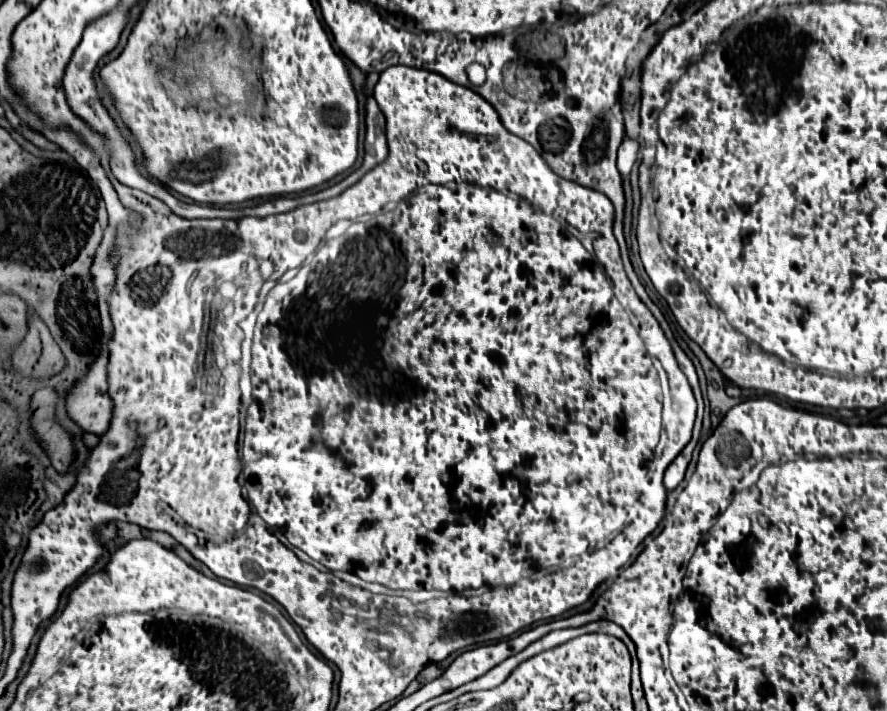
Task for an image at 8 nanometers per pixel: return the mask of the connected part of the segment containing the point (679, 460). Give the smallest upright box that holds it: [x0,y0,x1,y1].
[665,424,701,490]

